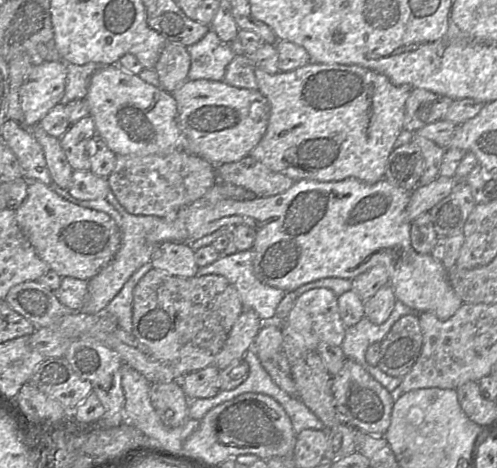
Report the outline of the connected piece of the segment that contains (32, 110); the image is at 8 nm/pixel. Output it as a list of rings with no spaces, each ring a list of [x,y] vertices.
[[[43,61],[34,64],[19,90],[19,101],[28,127],[40,120],[62,101],[67,76],[67,63]]]

